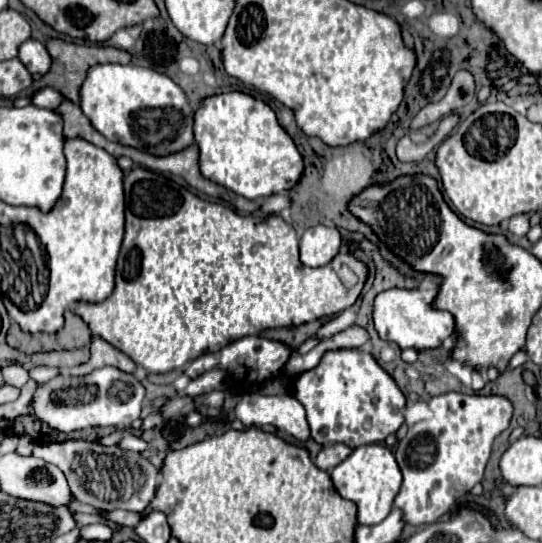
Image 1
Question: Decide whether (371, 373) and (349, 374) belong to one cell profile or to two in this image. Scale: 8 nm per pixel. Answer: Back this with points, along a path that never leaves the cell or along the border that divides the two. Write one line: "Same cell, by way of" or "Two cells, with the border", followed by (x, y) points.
Same cell, by way of (373, 376)

